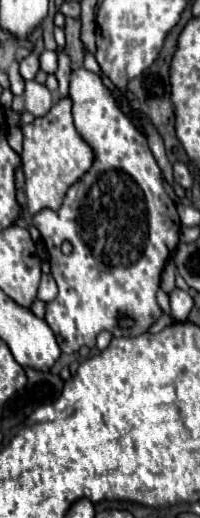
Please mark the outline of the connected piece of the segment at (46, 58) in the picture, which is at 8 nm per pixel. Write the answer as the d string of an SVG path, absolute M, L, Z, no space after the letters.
M45 50L45 52L41 54L41 68L43 68L47 74L53 74L53 72L57 70L57 54Z

